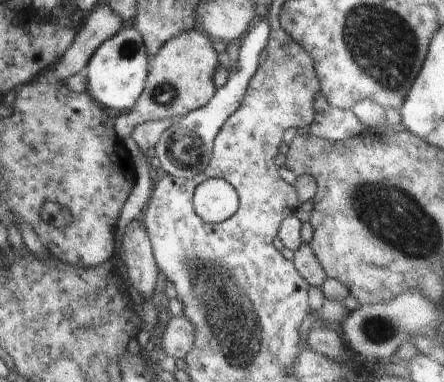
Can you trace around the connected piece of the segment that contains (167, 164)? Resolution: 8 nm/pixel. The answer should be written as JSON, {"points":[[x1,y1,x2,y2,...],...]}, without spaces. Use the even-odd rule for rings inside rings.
{"points":[[266,18,262,23,251,28,243,36,241,41,239,58,236,65,229,70,228,81,215,91,212,99,198,110,192,110,188,115,176,118,162,132,158,143,154,146,155,156,160,161,160,167,167,174,175,178,192,179,199,173,202,173,209,164,211,158,211,149,216,134,222,129,222,126,228,118,240,107,244,96,246,95,250,80,257,72,260,63,260,52,267,47,269,36,269,21]]}

